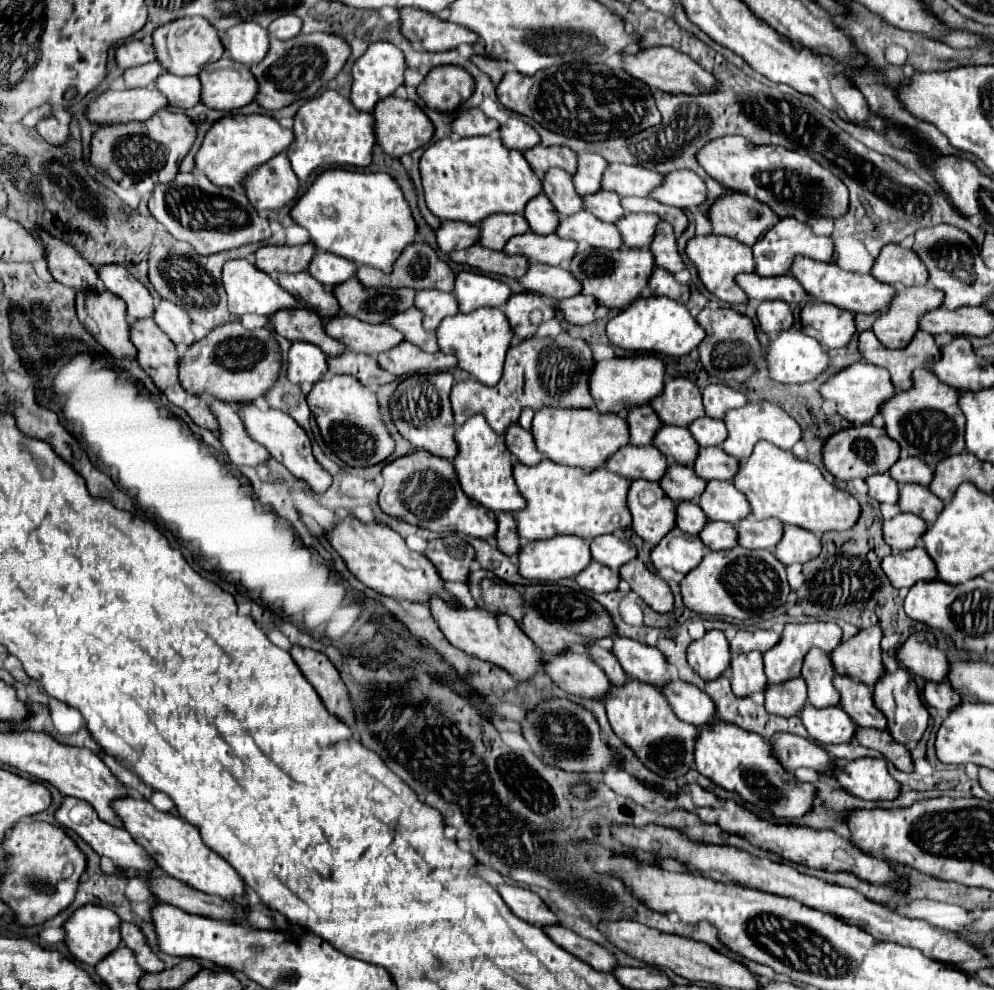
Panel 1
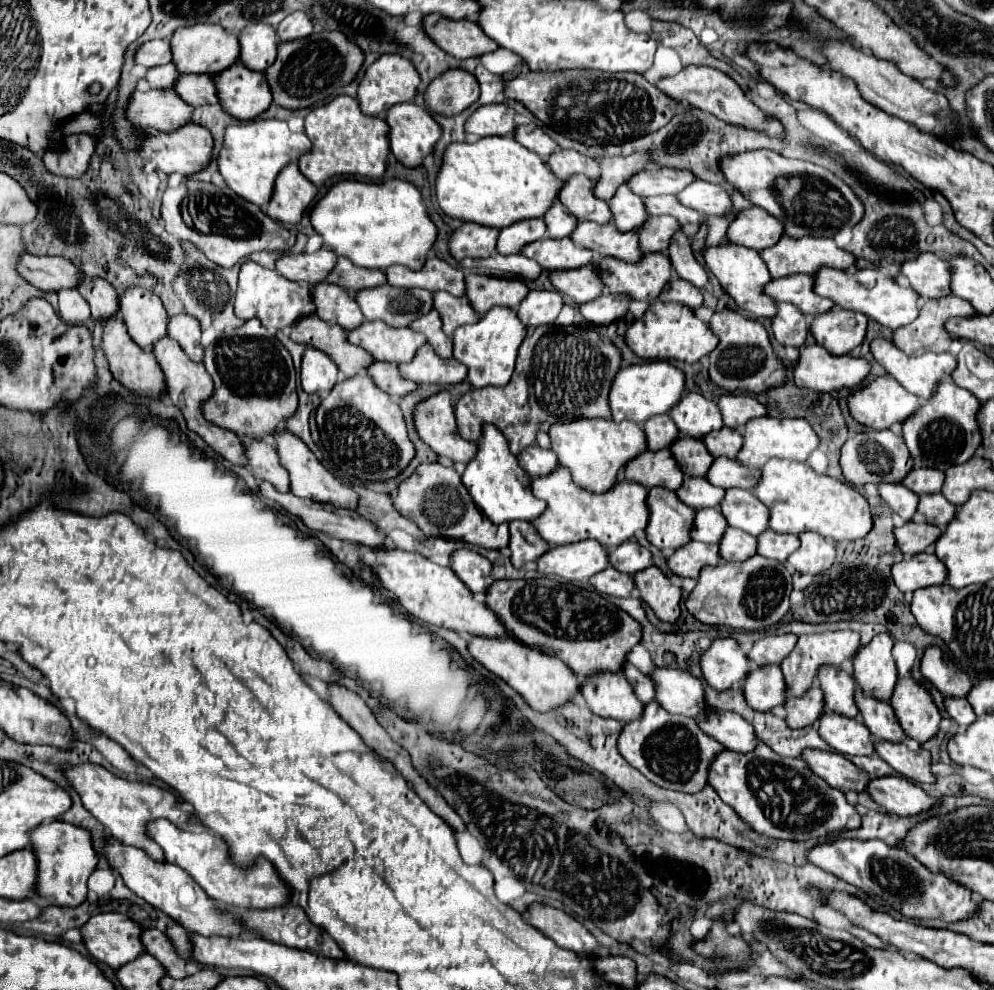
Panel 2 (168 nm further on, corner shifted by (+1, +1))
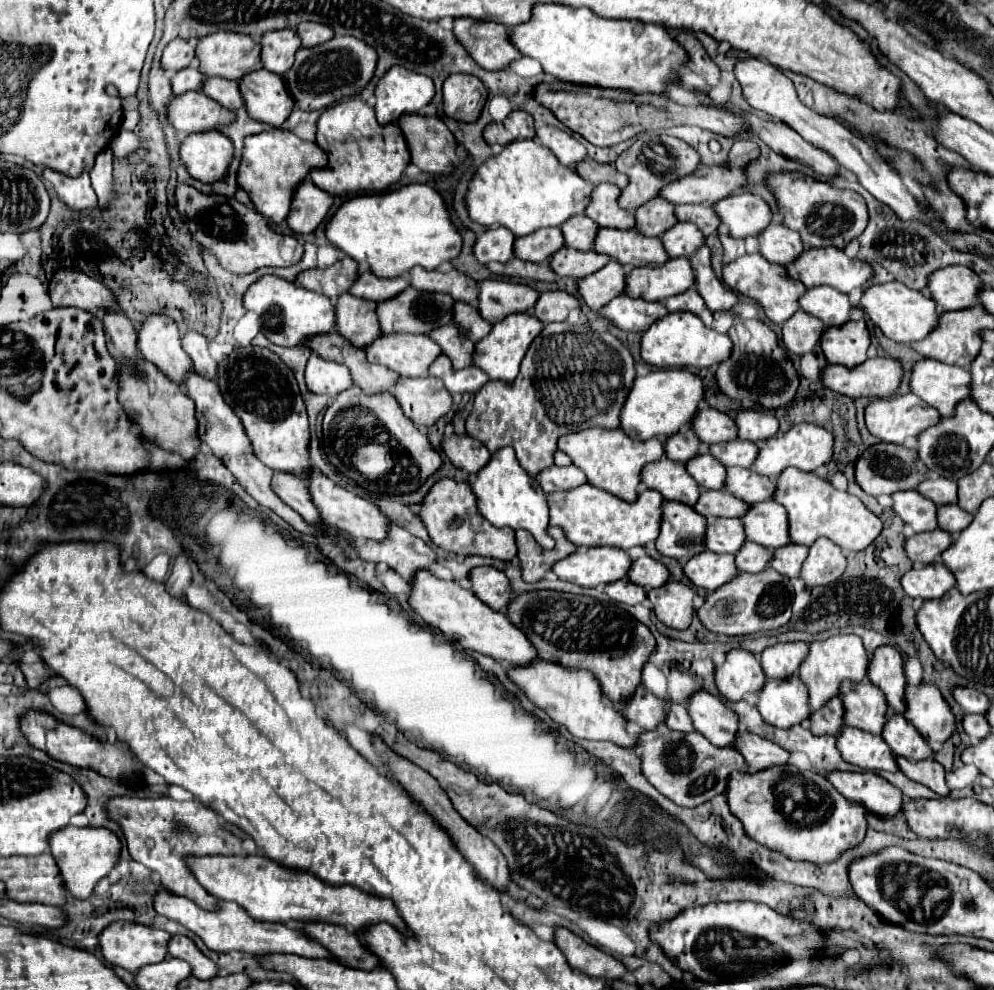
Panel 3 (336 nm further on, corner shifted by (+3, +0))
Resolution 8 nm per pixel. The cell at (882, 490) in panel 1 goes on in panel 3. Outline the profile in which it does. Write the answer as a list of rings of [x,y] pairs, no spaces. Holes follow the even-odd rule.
[[[904,490],[892,494],[894,506],[892,510],[914,528],[914,532],[928,532],[936,530],[936,504],[928,498],[924,498],[916,490]]]

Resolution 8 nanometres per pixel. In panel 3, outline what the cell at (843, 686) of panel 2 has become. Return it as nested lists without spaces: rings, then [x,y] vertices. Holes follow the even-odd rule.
[[[844,682],[844,694],[840,694],[844,704],[844,724],[860,728],[870,734],[880,734],[884,726],[884,716],[888,712],[888,704],[884,694],[870,682]]]

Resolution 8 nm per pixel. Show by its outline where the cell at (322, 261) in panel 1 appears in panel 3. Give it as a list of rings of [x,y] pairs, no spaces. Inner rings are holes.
[[[364,270],[364,272],[358,272],[358,278],[354,280],[354,284],[352,284],[352,288],[348,292],[352,296],[358,296],[358,298],[382,302],[382,300],[394,298],[396,294],[400,294],[408,286],[410,284],[408,284],[406,276],[400,276],[400,278],[378,278],[372,272]]]

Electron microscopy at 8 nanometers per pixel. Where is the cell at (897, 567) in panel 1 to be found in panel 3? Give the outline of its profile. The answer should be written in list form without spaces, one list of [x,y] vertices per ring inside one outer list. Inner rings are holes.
[[[936,560],[924,568],[908,570],[908,574],[904,574],[900,584],[908,596],[932,600],[942,598],[944,592],[954,588],[956,580],[952,572],[942,564],[942,560]]]

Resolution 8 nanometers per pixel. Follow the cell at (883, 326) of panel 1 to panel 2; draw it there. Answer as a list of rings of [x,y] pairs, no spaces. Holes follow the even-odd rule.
[[[950,295],[950,297],[942,297],[942,299],[934,299],[934,301],[928,299],[922,305],[920,315],[918,315],[916,321],[912,321],[910,325],[894,331],[894,345],[898,345],[898,349],[902,349],[910,357],[912,355],[924,355],[928,351],[932,351],[932,353],[946,353],[950,343],[954,341],[954,337],[944,329],[944,323],[950,317],[974,317],[974,315],[978,315],[976,309],[968,301],[964,301],[960,297]]]

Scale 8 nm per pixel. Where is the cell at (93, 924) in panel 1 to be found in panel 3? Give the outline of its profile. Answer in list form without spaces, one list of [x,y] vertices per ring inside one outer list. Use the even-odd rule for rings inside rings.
[[[118,920],[118,922],[108,924],[98,934],[100,952],[102,952],[104,960],[110,962],[110,964],[114,964],[114,966],[120,966],[120,968],[124,968],[124,970],[128,970],[132,974],[138,968],[146,966],[146,964],[156,964],[156,962],[162,962],[164,958],[168,958],[168,950],[166,950],[168,938],[170,938],[170,934],[164,932],[164,930],[152,928],[152,926],[146,926],[146,924],[124,922],[124,920]]]

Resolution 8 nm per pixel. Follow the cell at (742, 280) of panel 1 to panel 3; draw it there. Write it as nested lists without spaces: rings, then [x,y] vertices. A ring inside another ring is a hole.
[[[830,286],[808,288],[800,296],[800,308],[816,318],[820,318],[826,326],[840,326],[850,320],[850,300],[848,294],[840,294]]]

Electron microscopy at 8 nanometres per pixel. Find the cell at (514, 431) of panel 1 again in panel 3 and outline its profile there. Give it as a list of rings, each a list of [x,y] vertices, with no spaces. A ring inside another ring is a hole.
[[[548,466],[548,470],[542,470],[538,474],[536,482],[542,486],[544,492],[558,492],[558,490],[570,490],[574,486],[580,486],[586,482],[586,476],[576,466]]]

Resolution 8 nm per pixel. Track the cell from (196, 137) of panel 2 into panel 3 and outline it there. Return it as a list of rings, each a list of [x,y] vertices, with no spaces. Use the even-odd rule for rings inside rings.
[[[196,132],[182,140],[180,160],[188,174],[200,182],[216,182],[226,176],[234,154],[232,142],[222,132]]]

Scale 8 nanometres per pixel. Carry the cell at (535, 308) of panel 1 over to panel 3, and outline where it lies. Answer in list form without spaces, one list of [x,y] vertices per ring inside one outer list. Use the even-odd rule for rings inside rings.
[[[542,292],[536,306],[532,308],[532,314],[542,322],[562,322],[566,320],[568,312],[578,306],[578,300],[570,296],[568,292]]]

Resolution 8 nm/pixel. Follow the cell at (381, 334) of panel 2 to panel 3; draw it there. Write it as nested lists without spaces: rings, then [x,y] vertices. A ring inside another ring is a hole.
[[[380,334],[376,340],[372,340],[368,346],[362,346],[364,354],[368,356],[368,362],[374,364],[384,364],[386,368],[394,370],[400,376],[426,376],[428,366],[434,362],[436,356],[442,354],[440,346],[432,342],[424,334]]]

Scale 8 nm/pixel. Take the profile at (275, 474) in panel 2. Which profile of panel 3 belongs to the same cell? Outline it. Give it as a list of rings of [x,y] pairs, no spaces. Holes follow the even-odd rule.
[[[274,472],[272,476],[272,490],[278,494],[278,498],[282,498],[282,502],[294,508],[306,522],[322,524],[320,512],[312,504],[308,488],[304,484],[306,484],[304,478],[296,478],[296,474]]]

